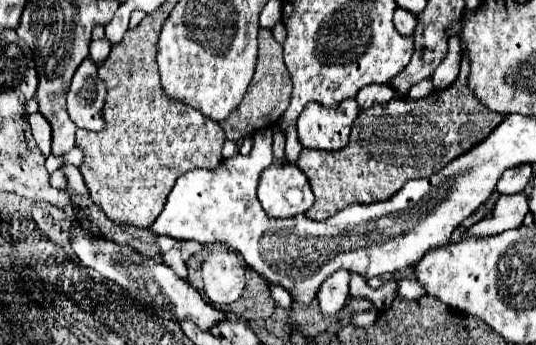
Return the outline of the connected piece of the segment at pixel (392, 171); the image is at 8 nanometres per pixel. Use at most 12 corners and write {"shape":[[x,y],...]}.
{"shape":[[468,87],[362,109],[342,151],[298,167],[324,221],[390,199],[504,117]]}

